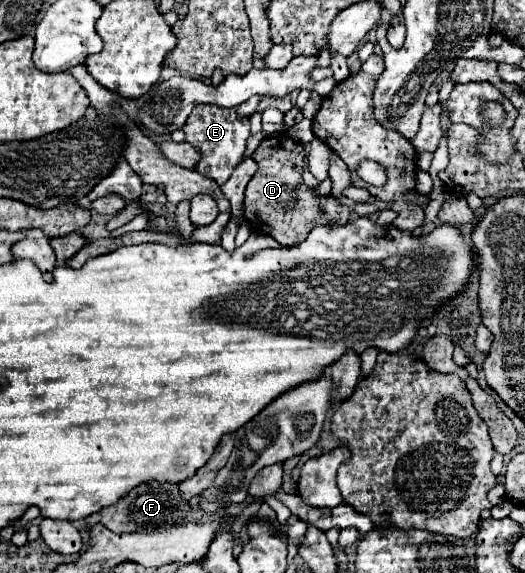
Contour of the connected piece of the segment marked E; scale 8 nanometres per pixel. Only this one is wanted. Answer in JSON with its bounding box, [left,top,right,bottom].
[183,105,249,185]

